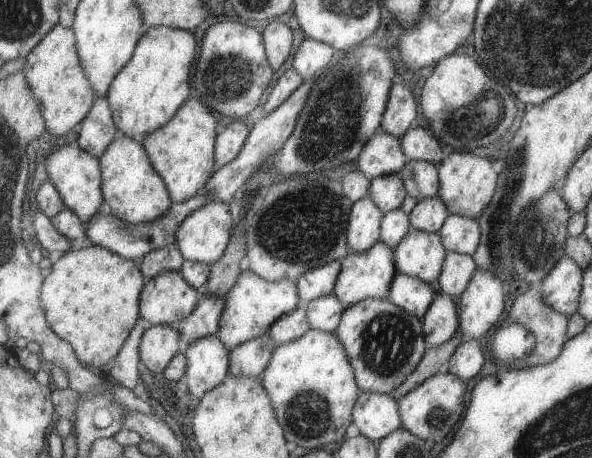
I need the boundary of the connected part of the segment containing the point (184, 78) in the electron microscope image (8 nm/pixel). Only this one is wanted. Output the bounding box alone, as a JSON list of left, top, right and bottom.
[106,26,198,140]

